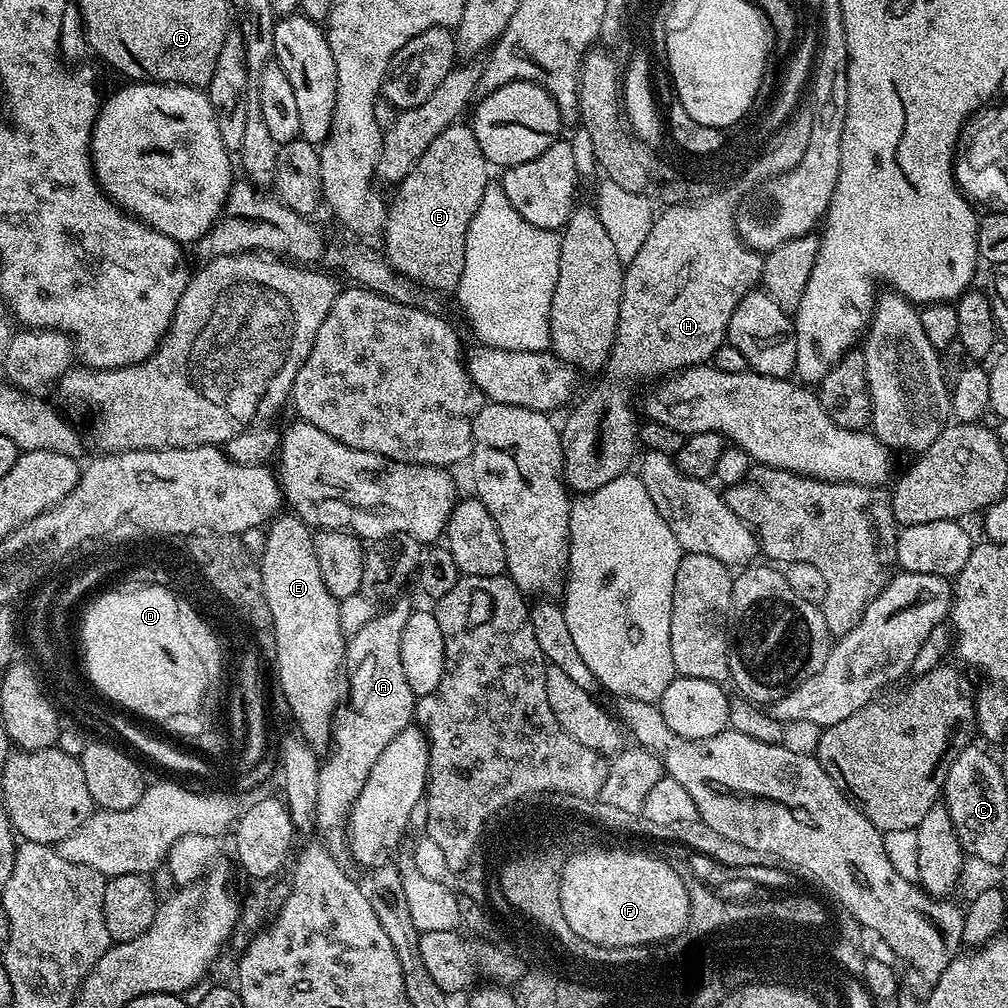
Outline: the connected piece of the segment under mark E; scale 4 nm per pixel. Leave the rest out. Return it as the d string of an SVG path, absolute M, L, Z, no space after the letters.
M294 514L284 515L277 515L267 525L266 550L258 557L264 597L271 603L279 637L280 653L275 656L274 666L280 674L284 700L292 707L292 716L300 727L297 728L299 735L317 754L324 754L332 743L334 721L342 700L346 637L338 622L339 603L330 590L326 590L326 582L318 566L313 529Z

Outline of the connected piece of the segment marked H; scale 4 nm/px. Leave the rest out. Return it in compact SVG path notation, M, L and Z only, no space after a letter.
M677 202L672 206L653 219L646 242L642 242L638 254L634 254L625 267L616 341L602 372L604 381L589 396L582 397L580 401L577 399L576 409L562 423L560 441L564 455L564 482L573 493L593 492L598 490L598 486L606 486L606 482L614 482L614 478L629 471L628 463L632 455L633 460L637 455L638 421L632 409L632 392L628 388L643 380L659 382L686 368L708 364L726 342L728 323L734 310L745 294L761 283L764 270L761 253L736 244L728 224L728 214L723 212L722 207L702 208Z

